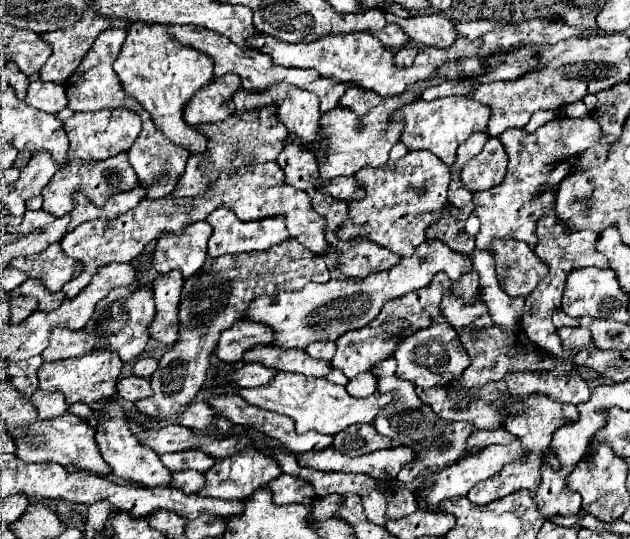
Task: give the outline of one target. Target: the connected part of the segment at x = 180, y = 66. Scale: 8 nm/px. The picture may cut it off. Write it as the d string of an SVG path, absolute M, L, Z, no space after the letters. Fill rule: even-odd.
M137 21L129 25L127 39L113 63L113 69L119 75L123 89L151 113L153 123L159 131L163 131L165 137L191 153L205 151L207 137L203 137L183 121L183 105L193 97L197 89L213 79L211 57L199 53L197 49L191 49L189 45L177 43L165 25Z

